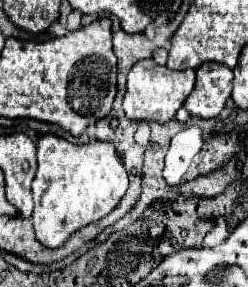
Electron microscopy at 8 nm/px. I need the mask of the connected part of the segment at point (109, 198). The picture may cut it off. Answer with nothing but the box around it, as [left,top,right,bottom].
[32,134,128,248]

